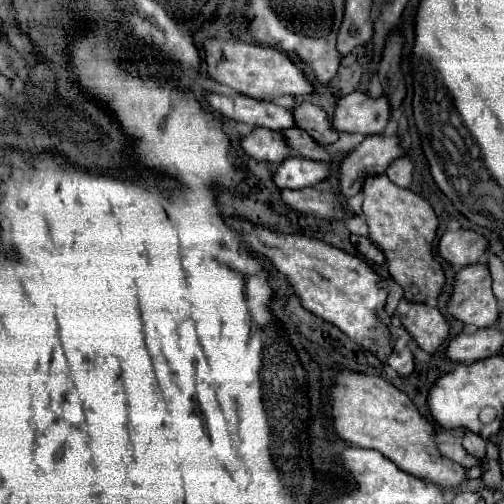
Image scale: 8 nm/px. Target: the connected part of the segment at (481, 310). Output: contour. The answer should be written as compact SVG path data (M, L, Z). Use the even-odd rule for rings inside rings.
M484 263L468 265L456 273L448 311L464 325L492 327L498 323L500 307L492 293L490 271Z

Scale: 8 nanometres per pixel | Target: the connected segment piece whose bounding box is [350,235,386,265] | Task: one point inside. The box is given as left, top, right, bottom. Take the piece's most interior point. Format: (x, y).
(365, 245)

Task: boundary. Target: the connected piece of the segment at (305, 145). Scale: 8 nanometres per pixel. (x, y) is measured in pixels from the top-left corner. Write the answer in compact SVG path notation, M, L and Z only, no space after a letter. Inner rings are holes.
M294 127L292 131L282 131L290 143L290 147L300 153L302 157L306 159L314 159L314 161L324 161L324 163L330 163L332 161L332 155L320 147L306 131L302 131L300 127Z

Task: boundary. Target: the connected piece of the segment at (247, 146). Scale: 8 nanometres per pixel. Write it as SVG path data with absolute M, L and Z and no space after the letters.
M256 129L254 133L246 135L242 139L242 149L258 161L268 161L274 165L280 165L292 155L292 149L288 147L284 135L270 129Z

